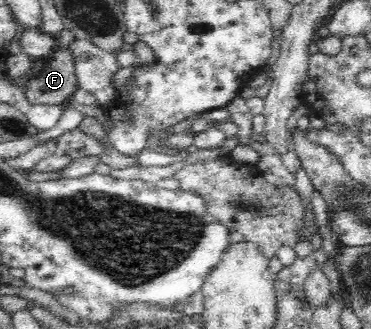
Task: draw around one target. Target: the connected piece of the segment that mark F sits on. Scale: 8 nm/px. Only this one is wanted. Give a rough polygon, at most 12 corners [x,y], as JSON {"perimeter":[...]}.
{"perimeter":[[69,29],[20,87],[32,105],[65,106],[80,89]]}

